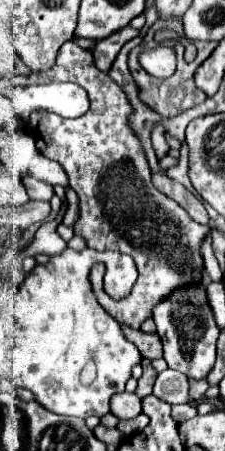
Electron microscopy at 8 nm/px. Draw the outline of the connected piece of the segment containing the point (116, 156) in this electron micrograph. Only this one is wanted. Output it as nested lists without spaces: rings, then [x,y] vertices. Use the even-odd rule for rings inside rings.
[[[67,41],[57,53],[57,61],[49,71],[31,73],[27,83],[53,83],[71,81],[85,87],[91,107],[83,117],[63,119],[49,111],[37,111],[31,137],[41,153],[65,169],[69,185],[79,197],[79,219],[73,225],[75,235],[83,237],[89,249],[95,251],[121,251],[135,259],[139,279],[133,291],[125,299],[111,299],[103,291],[105,267],[93,267],[89,281],[97,303],[121,325],[139,329],[145,319],[151,317],[153,307],[165,301],[173,291],[203,281],[203,257],[201,243],[209,235],[209,225],[195,223],[187,211],[161,191],[153,187],[151,169],[147,165],[141,143],[131,133],[127,115],[131,105],[125,91],[113,83],[93,63],[93,55],[73,41]],[[139,225],[137,237],[131,237],[131,229]]]

